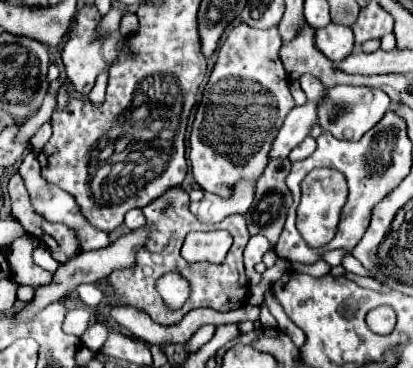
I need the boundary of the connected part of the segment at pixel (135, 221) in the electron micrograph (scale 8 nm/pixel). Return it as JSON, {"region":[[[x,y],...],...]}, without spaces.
{"region":[[[130,210],[130,212],[126,214],[126,220],[124,220],[124,224],[126,224],[130,230],[136,230],[136,228],[144,226],[144,224],[146,224],[146,220],[144,220],[144,214],[142,214],[142,210]]]}

